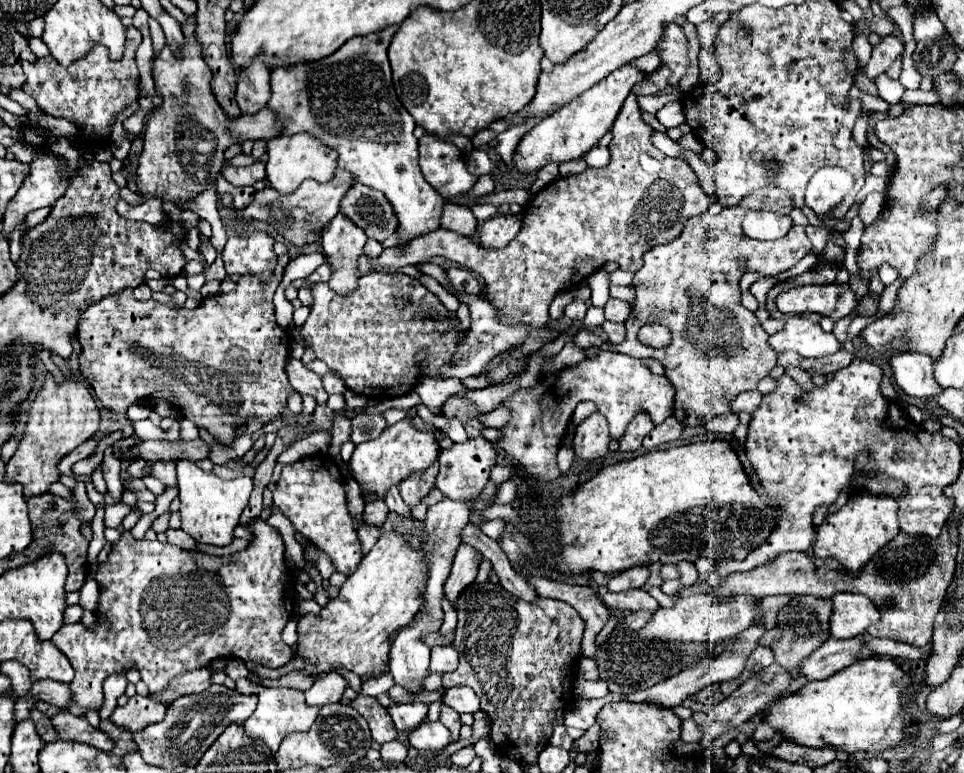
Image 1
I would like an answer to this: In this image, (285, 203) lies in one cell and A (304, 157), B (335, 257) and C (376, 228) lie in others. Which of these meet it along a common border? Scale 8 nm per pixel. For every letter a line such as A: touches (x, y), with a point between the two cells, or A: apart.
A: touches (301, 183)
B: touches (327, 225)
C: touches (344, 195)

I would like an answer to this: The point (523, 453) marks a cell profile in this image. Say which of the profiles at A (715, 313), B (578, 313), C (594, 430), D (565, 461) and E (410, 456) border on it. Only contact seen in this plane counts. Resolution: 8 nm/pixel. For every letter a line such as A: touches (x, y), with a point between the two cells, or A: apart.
A: touches (674, 389)
B: apart
C: touches (606, 423)
D: touches (556, 460)
E: apart

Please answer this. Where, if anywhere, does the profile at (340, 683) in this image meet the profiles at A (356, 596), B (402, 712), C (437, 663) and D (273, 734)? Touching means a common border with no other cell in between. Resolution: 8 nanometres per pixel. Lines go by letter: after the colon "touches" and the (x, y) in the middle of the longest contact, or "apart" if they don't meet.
A: touches (325, 674)
B: apart
C: apart
D: touches (307, 703)

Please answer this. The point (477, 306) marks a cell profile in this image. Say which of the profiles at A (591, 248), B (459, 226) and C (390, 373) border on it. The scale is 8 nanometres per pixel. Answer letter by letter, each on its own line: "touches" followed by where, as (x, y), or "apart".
A: touches (500, 317)
B: apart
C: touches (449, 358)

